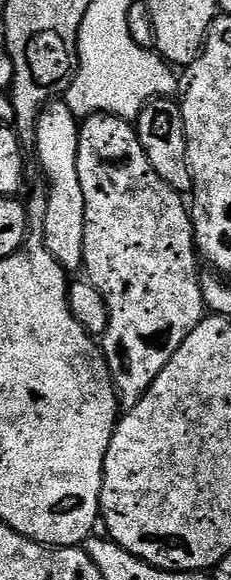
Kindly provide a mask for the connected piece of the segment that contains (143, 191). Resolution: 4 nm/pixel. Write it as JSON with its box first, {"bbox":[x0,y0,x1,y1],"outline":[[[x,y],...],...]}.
{"bbox":[77,114,205,408],"outline":[[[93,114],[82,119],[79,127],[79,143],[77,144],[77,180],[81,186],[81,196],[85,196],[85,228],[83,229],[83,270],[86,281],[91,283],[104,298],[108,308],[107,330],[101,335],[101,353],[107,361],[107,371],[111,373],[111,382],[115,385],[115,392],[120,407],[130,408],[137,405],[143,399],[143,393],[157,380],[161,368],[169,362],[173,352],[181,348],[185,336],[197,328],[197,324],[205,316],[203,305],[203,290],[199,276],[195,276],[195,258],[197,259],[197,247],[191,225],[191,215],[188,207],[178,193],[166,186],[153,172],[153,164],[149,164],[149,158],[139,143],[139,135],[135,133],[135,127],[130,121],[116,118],[113,114]]]}

